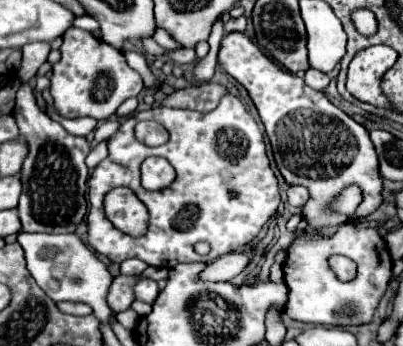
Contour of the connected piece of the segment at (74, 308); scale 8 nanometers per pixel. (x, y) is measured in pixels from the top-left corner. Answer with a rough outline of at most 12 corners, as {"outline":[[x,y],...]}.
{"outline":[[76,301],[58,303],[60,311],[70,315],[90,315],[90,305]]}

